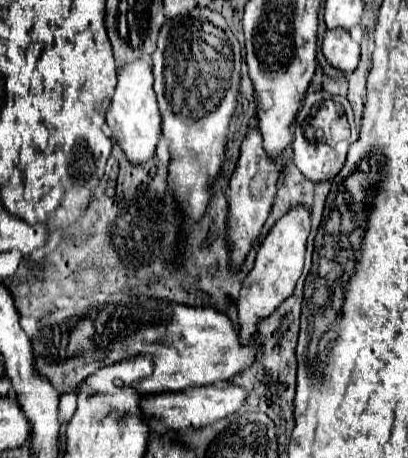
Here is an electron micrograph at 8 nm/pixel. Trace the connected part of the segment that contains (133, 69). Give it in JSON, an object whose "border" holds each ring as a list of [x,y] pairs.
{"border":[[[136,60],[136,62],[124,64],[124,68],[118,76],[112,104],[106,114],[106,122],[112,130],[112,136],[116,138],[116,142],[120,144],[120,148],[124,150],[124,154],[128,156],[132,166],[142,166],[156,154],[156,144],[162,134],[162,130],[160,130],[162,118],[160,118],[160,110],[158,110],[156,92],[152,86],[154,86],[154,76],[152,76],[152,68],[146,62]]]}

